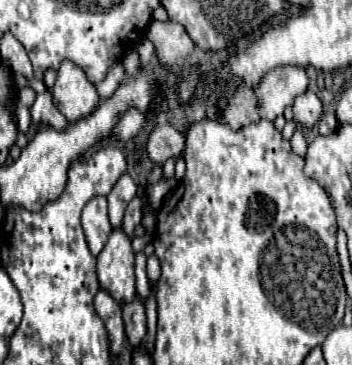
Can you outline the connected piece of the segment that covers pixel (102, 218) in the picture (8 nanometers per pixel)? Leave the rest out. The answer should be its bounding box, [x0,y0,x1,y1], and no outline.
[82,196,112,256]

